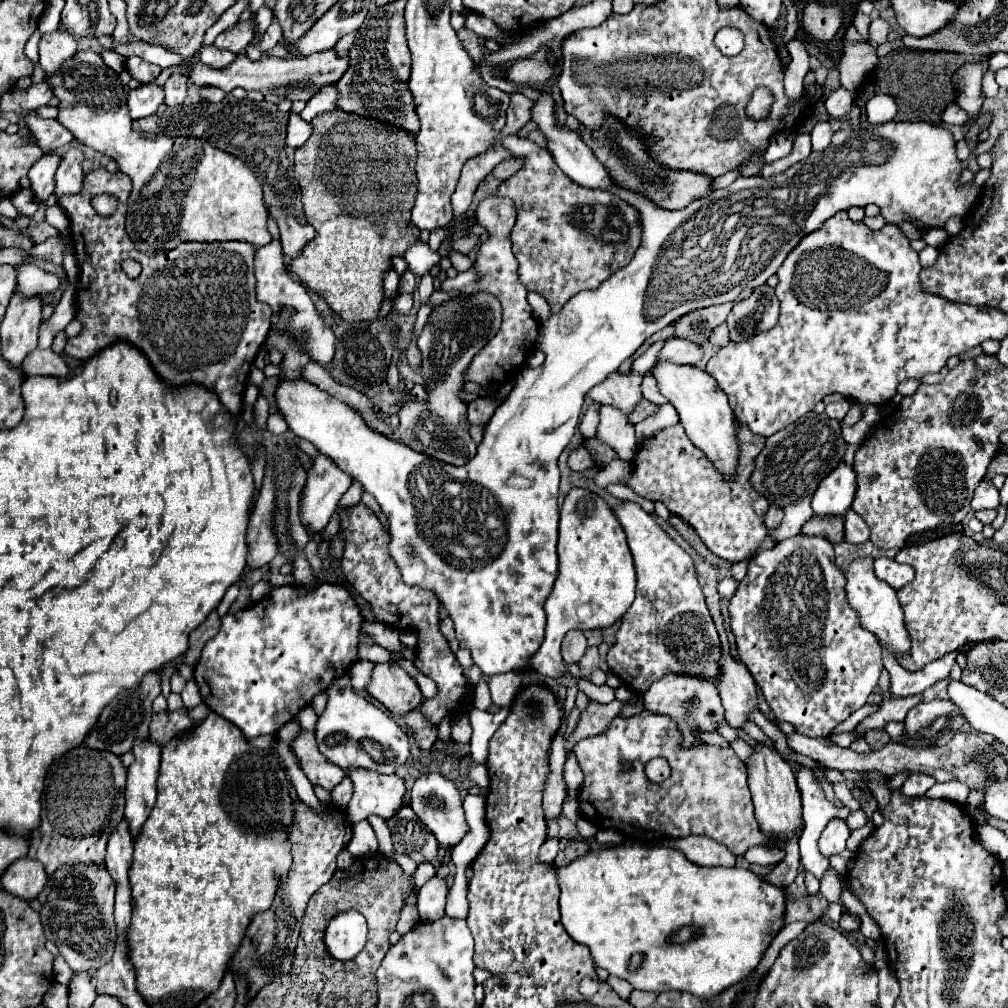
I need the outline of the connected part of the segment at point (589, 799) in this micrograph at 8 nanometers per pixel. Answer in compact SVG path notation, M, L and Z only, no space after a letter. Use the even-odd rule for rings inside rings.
M647 710L631 716L619 718L615 716L607 734L583 738L575 744L575 758L585 774L585 782L579 794L579 810L581 816L597 828L611 828L635 842L659 844L669 838L685 838L685 836L709 836L719 844L727 846L735 856L745 854L751 846L761 846L765 836L759 832L759 826L753 816L751 790L747 788L747 768L735 756L731 748L717 748L709 744L701 744L695 748L679 746L679 730L673 720L667 716L657 716ZM663 756L669 760L671 776L663 782L651 782L645 776L645 764L651 758ZM621 760L629 760L633 764L631 772L621 772Z

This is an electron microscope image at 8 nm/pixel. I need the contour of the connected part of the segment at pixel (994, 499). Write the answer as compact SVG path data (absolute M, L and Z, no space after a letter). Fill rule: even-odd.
M983 480L979 488L975 488L973 500L971 500L973 510L985 510L985 508L999 508L999 490L993 488L989 480Z

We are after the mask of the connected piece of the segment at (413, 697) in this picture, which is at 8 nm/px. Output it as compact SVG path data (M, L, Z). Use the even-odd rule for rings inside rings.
M375 664L367 692L395 716L405 716L423 702L417 682L397 664Z

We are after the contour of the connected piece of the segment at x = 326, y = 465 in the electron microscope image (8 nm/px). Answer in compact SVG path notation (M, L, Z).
M319 454L307 474L307 484L301 500L301 522L309 532L319 532L327 526L339 498L351 486L351 476L341 472L327 456Z

